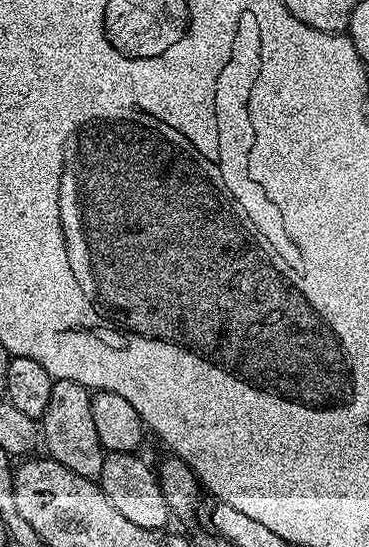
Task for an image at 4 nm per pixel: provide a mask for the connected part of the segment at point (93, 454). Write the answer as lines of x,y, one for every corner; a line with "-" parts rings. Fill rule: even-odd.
56,381
49,394
49,407
41,418
41,441
49,452
50,460
77,471
77,475
97,479
101,475
101,463
105,450
97,439
97,426
93,423
92,394
83,385
72,381

